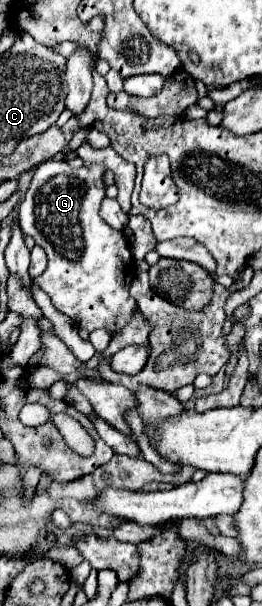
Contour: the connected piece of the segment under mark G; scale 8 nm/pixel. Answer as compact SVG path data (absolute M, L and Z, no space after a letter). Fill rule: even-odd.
M50 159L44 161L38 169L36 175L18 205L18 223L22 227L22 233L34 237L34 241L46 251L48 255L48 267L46 271L34 279L34 283L50 297L52 305L68 315L76 327L86 329L92 333L94 329L108 329L112 335L122 331L128 321L136 313L136 301L130 297L128 287L134 277L134 269L130 269L130 249L128 249L128 239L124 237L122 231L112 229L104 219L100 219L100 203L106 197L106 185L104 185L104 173L106 167L102 163L90 165L90 167L80 167L72 169L64 159Z

